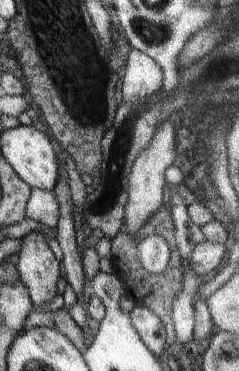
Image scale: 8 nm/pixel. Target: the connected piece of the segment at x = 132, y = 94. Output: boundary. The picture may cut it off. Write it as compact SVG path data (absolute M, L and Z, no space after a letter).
M131 49L122 81L122 103L138 105L162 86L162 69L149 55Z

